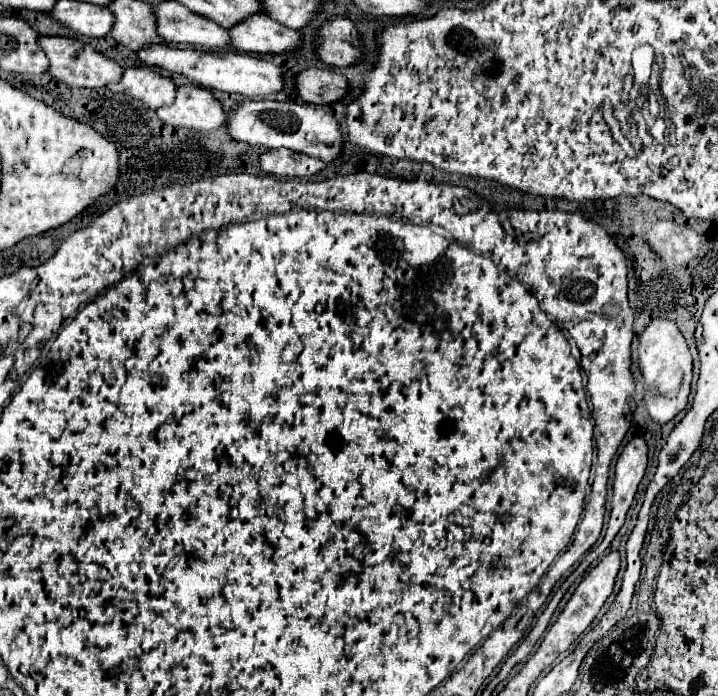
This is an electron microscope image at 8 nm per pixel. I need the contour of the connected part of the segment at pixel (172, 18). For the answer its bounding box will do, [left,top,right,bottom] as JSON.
[153,1,231,49]

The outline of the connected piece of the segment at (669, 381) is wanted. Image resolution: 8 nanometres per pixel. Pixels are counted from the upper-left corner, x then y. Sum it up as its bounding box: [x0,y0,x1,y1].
[639,319,693,423]

